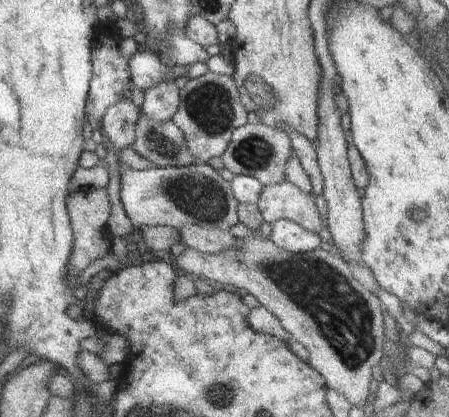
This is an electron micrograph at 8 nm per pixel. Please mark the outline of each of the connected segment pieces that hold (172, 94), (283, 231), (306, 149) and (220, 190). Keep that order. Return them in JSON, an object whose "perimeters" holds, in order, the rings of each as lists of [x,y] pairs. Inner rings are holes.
{"perimeters":[[[[176,79],[144,90],[144,102],[138,108],[143,116],[158,123],[172,121],[179,110],[180,96]]],[[[287,219],[272,224],[272,234],[269,240],[277,248],[296,255],[321,249],[321,239],[318,233],[309,232]]],[[[280,123],[280,129],[289,137],[291,148],[296,152],[298,161],[304,171],[310,178],[314,195],[320,195],[323,192],[323,177],[317,160],[317,151],[315,144],[308,140],[306,136],[299,134],[294,128],[288,124]]],[[[121,162],[121,202],[134,226],[167,225],[174,229],[203,227],[204,229],[229,231],[239,222],[237,206],[231,184],[208,164],[186,167],[127,170]]]]}

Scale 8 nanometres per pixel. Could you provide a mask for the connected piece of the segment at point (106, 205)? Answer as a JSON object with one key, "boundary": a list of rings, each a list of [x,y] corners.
{"boundary":[[[107,188],[83,189],[71,192],[67,199],[67,208],[71,226],[74,232],[73,252],[69,261],[67,274],[69,278],[76,278],[96,260],[102,259],[108,248],[108,235],[105,226],[106,217],[111,214],[111,203]]]}

